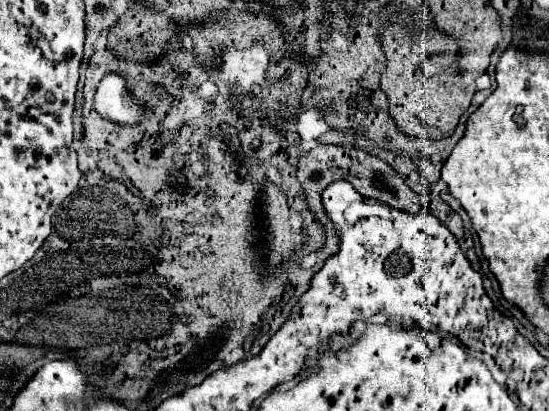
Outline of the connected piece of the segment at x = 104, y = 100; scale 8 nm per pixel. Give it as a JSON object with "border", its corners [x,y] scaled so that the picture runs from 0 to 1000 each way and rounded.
{"border":[[[197,178],[175,221],[175,270],[211,299],[248,299],[266,280],[266,260],[233,226],[230,197]]]}

